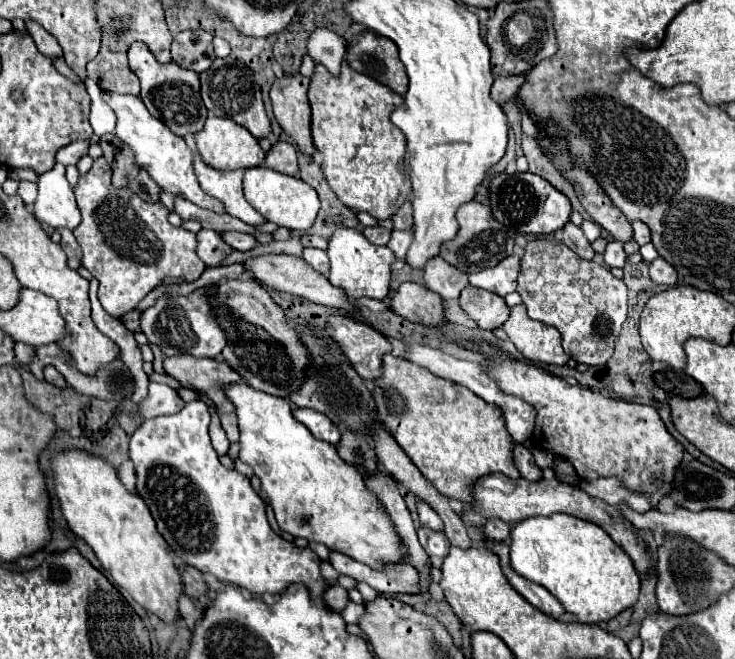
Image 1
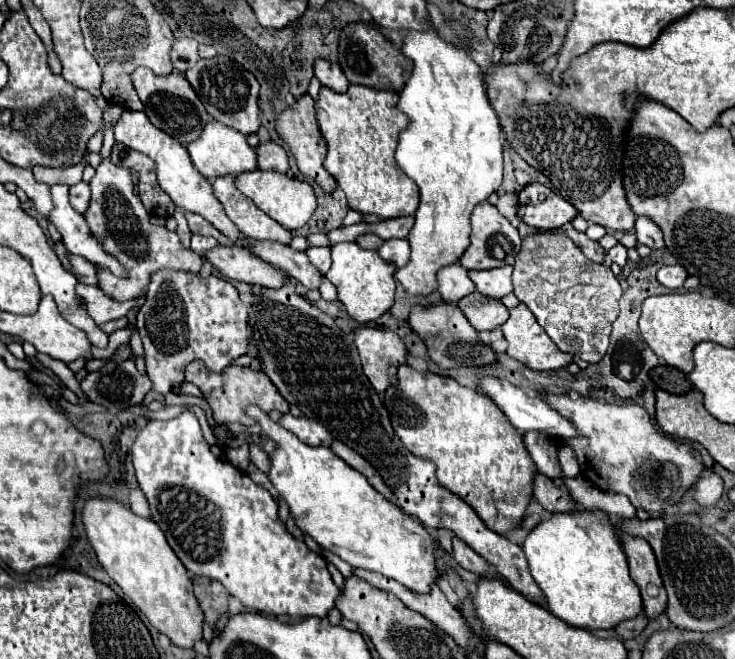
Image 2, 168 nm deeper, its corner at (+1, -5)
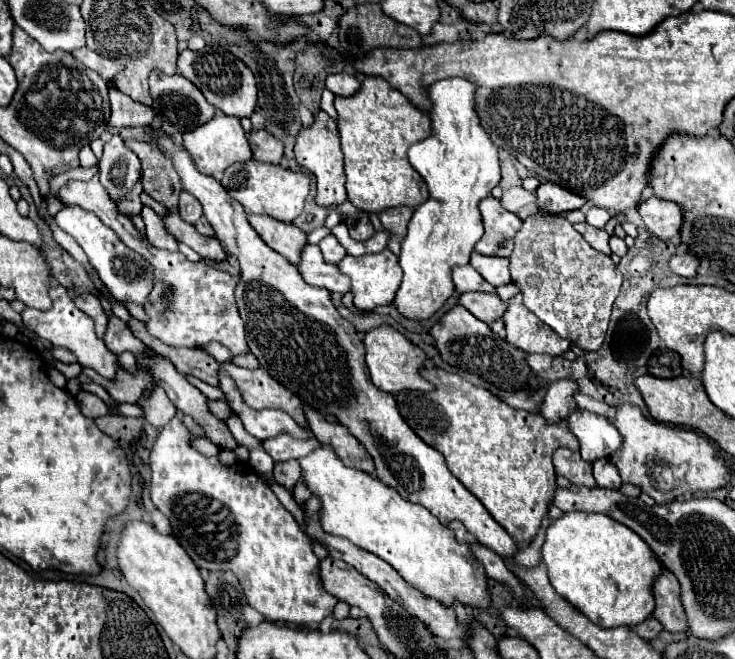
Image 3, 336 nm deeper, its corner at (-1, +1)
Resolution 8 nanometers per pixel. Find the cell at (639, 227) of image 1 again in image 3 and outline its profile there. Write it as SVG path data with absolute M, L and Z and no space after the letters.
M652 196L638 204L638 212L644 220L644 226L660 240L668 240L680 234L682 220L684 220L684 212L680 204Z

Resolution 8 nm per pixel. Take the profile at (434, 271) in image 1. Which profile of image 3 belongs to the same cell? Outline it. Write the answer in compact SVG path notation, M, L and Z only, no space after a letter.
M470 264L466 266L456 266L452 270L452 278L456 284L456 292L468 292L468 290L478 290L478 292L490 292L494 294L496 288L492 284L488 284Z

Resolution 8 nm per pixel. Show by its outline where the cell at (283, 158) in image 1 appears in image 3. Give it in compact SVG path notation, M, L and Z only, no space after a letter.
M252 130L248 136L250 148L252 148L252 158L260 160L260 162L270 162L270 164L278 164L282 160L282 152L284 146L280 144L280 140L276 140L270 132L266 130Z

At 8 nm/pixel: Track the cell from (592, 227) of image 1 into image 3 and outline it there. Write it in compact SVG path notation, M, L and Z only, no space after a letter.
M592 206L586 210L586 222L590 226L596 226L596 228L604 228L604 224L610 220L610 214L608 210L604 208L598 208L598 206Z

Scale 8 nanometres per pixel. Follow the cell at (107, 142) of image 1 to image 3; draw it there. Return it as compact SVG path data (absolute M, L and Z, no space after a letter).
M126 140L126 144L142 162L140 182L144 186L144 192L166 208L176 208L182 184L180 176L172 166L172 160L164 152L160 152L152 142Z

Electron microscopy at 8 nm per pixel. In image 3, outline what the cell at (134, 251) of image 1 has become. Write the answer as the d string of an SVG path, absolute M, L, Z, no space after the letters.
M114 134L104 146L104 154L98 162L100 182L126 216L140 214L140 160L124 144L120 134Z

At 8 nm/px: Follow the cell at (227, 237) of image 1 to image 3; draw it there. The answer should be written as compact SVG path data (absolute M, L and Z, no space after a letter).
M182 192L182 194L180 194L180 204L178 204L178 208L180 208L180 216L184 216L184 220L190 222L190 224L194 224L194 222L202 216L202 206L200 206L200 202L198 202L192 194L188 194L188 192Z

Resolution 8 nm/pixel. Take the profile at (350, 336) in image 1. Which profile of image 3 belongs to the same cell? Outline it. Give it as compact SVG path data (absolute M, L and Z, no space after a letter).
M382 324L370 330L368 334L364 334L364 344L366 344L366 364L370 368L370 378L384 392L396 394L400 390L434 390L434 386L420 376L420 368L424 368L426 354L418 346L408 342L392 326Z

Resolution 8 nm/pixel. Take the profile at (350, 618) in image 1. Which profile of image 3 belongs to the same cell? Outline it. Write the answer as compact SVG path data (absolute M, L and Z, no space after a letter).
M174 418L170 424L166 424L162 428L162 432L158 434L156 444L152 448L152 460L150 460L152 486L150 486L150 492L152 492L152 502L170 520L176 540L180 542L182 548L186 548L186 552L194 560L194 564L198 568L204 568L204 570L230 570L230 572L234 572L238 576L238 580L240 580L240 586L244 588L248 604L252 608L256 608L260 614L264 614L266 620L270 620L270 622L290 622L290 624L296 624L296 626L306 626L306 624L320 624L326 616L332 616L332 610L334 610L338 600L336 600L336 596L328 594L324 590L324 586L320 584L320 560L312 552L312 540L300 530L300 524L294 520L294 516L280 504L280 500L274 496L274 492L266 484L262 484L262 480L256 476L256 472L250 468L248 462L238 462L238 464L234 464L230 468L224 468L216 458L206 458L200 452L196 452L190 446L190 436L192 434L184 426L184 422L178 420L178 418Z

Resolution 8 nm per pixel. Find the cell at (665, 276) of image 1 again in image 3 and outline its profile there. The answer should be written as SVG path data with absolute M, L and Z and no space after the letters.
M676 254L670 258L670 268L672 272L676 272L678 276L684 276L684 278L694 278L696 276L696 270L698 270L700 262L696 256L692 254Z

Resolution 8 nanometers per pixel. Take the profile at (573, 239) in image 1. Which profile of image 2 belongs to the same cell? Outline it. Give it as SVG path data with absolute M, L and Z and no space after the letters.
M566 224L566 226L564 226L564 232L566 232L566 236L584 252L584 256L586 256L588 260L598 262L598 264L604 260L604 250L602 250L602 246L600 246L598 242L590 240L590 238L586 238L584 232L574 230L572 224Z

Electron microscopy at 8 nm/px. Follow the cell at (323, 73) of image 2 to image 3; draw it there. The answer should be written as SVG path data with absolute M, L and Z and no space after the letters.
M342 72L342 74L332 74L332 76L328 76L326 88L328 88L334 96L354 96L354 94L360 90L360 82L358 82L354 76Z

